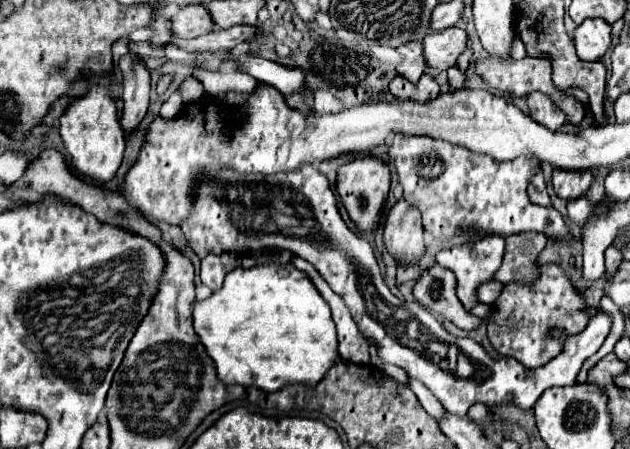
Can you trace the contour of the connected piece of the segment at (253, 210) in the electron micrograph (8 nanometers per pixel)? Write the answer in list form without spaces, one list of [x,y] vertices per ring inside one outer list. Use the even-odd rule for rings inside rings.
[[[311,165],[291,173],[273,175],[239,175],[233,171],[221,171],[213,179],[201,183],[201,189],[195,193],[195,209],[179,227],[199,259],[209,253],[219,255],[225,251],[247,253],[257,249],[289,249],[297,257],[313,263],[331,289],[343,297],[359,331],[377,347],[377,355],[385,363],[403,367],[413,379],[431,389],[445,409],[457,417],[465,417],[473,403],[487,403],[489,407],[515,403],[521,409],[531,409],[545,389],[573,385],[583,361],[597,353],[611,329],[611,317],[601,309],[581,335],[569,335],[565,329],[549,329],[549,337],[561,341],[563,351],[543,367],[529,369],[513,357],[493,359],[469,337],[451,335],[417,301],[411,301],[411,307],[405,307],[401,313],[403,303],[385,285],[369,241],[349,231],[337,211],[337,201],[327,177]],[[441,343],[455,345],[463,351],[477,365],[477,373],[463,379],[453,371],[443,369],[439,359]]]

